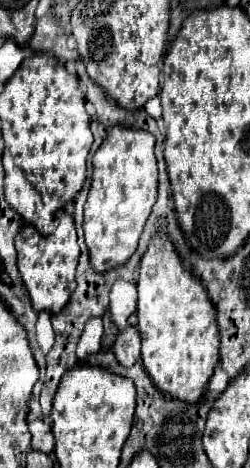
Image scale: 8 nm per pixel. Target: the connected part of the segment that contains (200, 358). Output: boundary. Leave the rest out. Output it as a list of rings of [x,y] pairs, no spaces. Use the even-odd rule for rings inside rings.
[[[154,235],[154,239],[150,239],[148,251],[140,261],[140,273],[136,285],[138,285],[136,315],[138,315],[138,331],[142,339],[142,363],[146,373],[152,377],[154,385],[164,395],[196,403],[202,397],[206,383],[212,377],[214,367],[220,359],[216,307],[212,305],[204,283],[190,269],[182,265],[182,259],[178,259],[178,251],[174,251],[174,243],[170,237]]]

